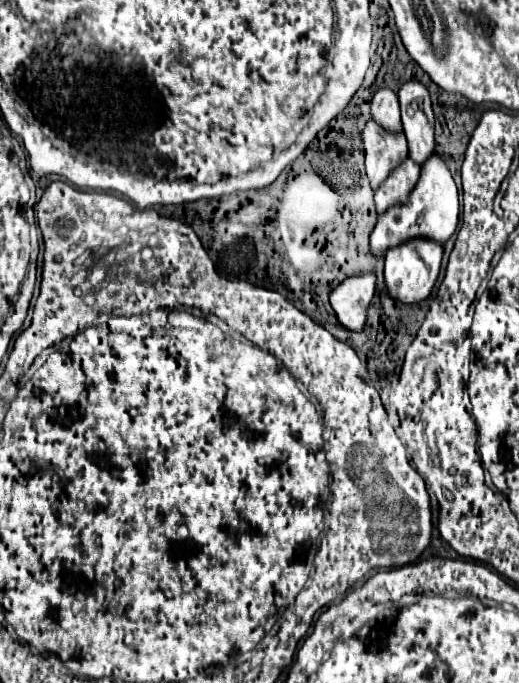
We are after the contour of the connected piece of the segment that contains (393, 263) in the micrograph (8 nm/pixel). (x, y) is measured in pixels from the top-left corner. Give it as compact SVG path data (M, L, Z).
M414 237L396 247L390 247L386 251L384 279L386 279L386 287L392 299L402 301L402 303L424 301L432 293L432 287L438 279L440 261L442 261L442 247L438 241L428 239L428 237Z

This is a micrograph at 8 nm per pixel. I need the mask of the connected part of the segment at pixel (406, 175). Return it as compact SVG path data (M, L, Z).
M406 157L384 181L384 185L378 187L374 201L376 201L376 209L380 213L380 209L388 209L388 205L402 201L404 197L408 197L408 189L412 189L412 185L416 185L416 177L420 175L420 165L416 161L412 161L410 157Z

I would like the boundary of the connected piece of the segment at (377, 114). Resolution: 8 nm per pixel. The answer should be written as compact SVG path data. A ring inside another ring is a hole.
M378 89L372 97L372 117L388 131L400 129L400 103L392 89Z

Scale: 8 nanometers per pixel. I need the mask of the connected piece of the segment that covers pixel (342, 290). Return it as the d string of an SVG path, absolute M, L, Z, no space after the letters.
M364 273L348 277L330 293L330 305L338 315L338 321L352 331L362 331L366 321L366 309L372 301L376 287L376 275Z

